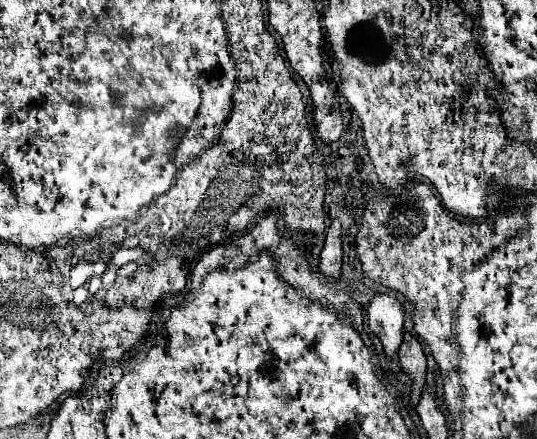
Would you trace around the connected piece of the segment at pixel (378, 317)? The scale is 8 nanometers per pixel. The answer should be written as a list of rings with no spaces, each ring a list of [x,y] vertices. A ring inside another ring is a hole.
[[[378,294],[368,304],[368,326],[380,338],[384,352],[392,358],[402,344],[404,310],[402,304],[388,294]]]

